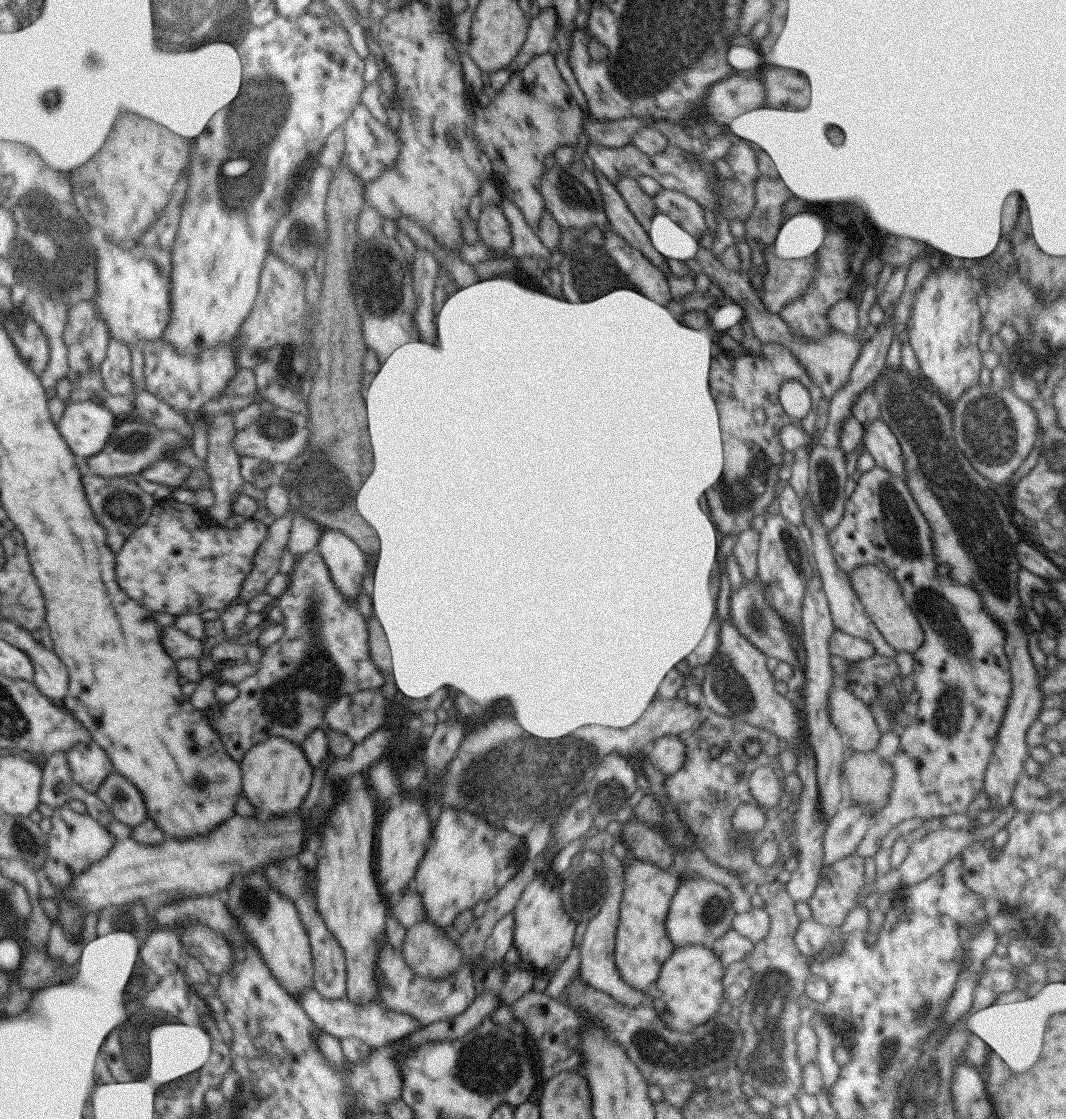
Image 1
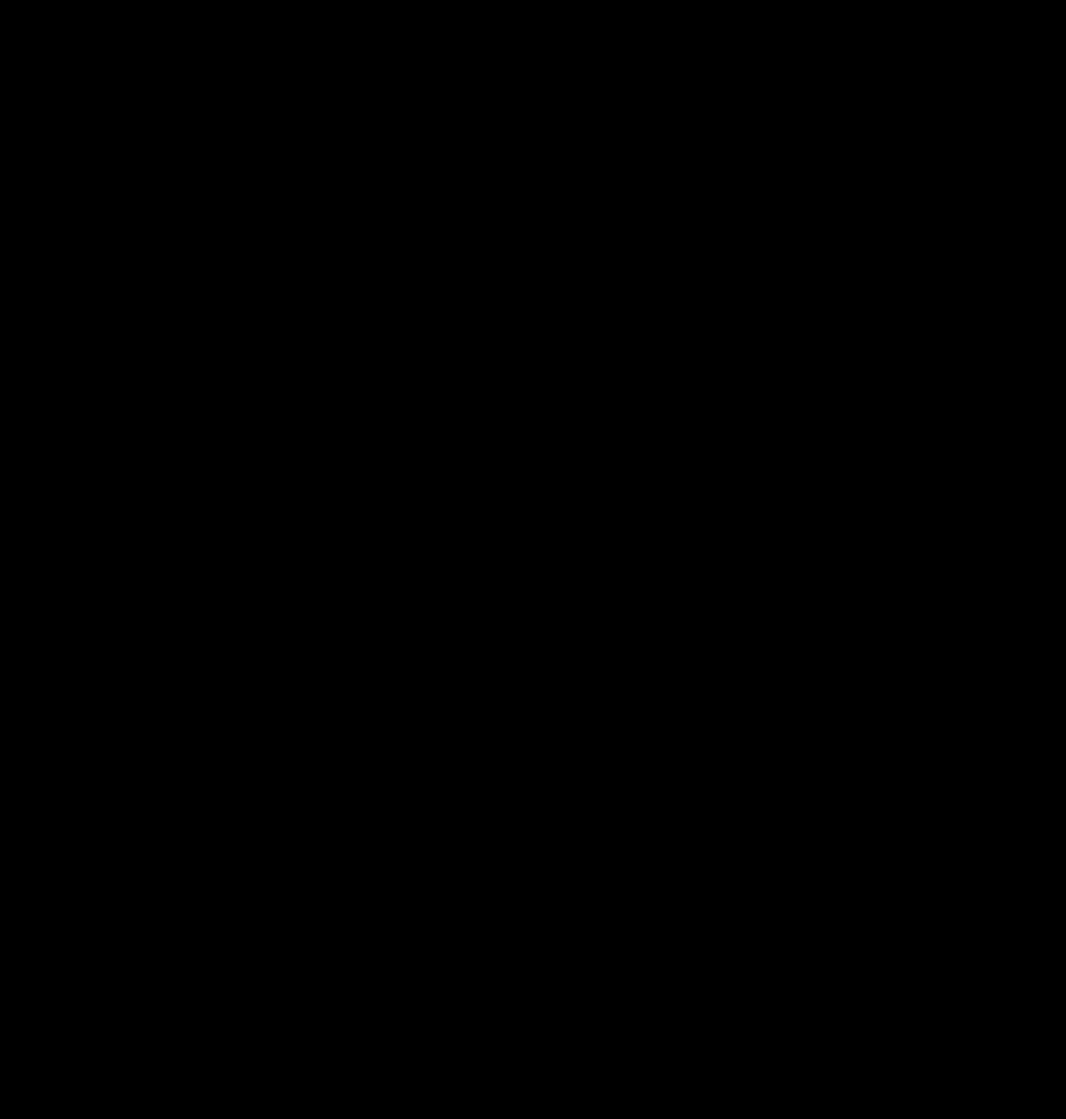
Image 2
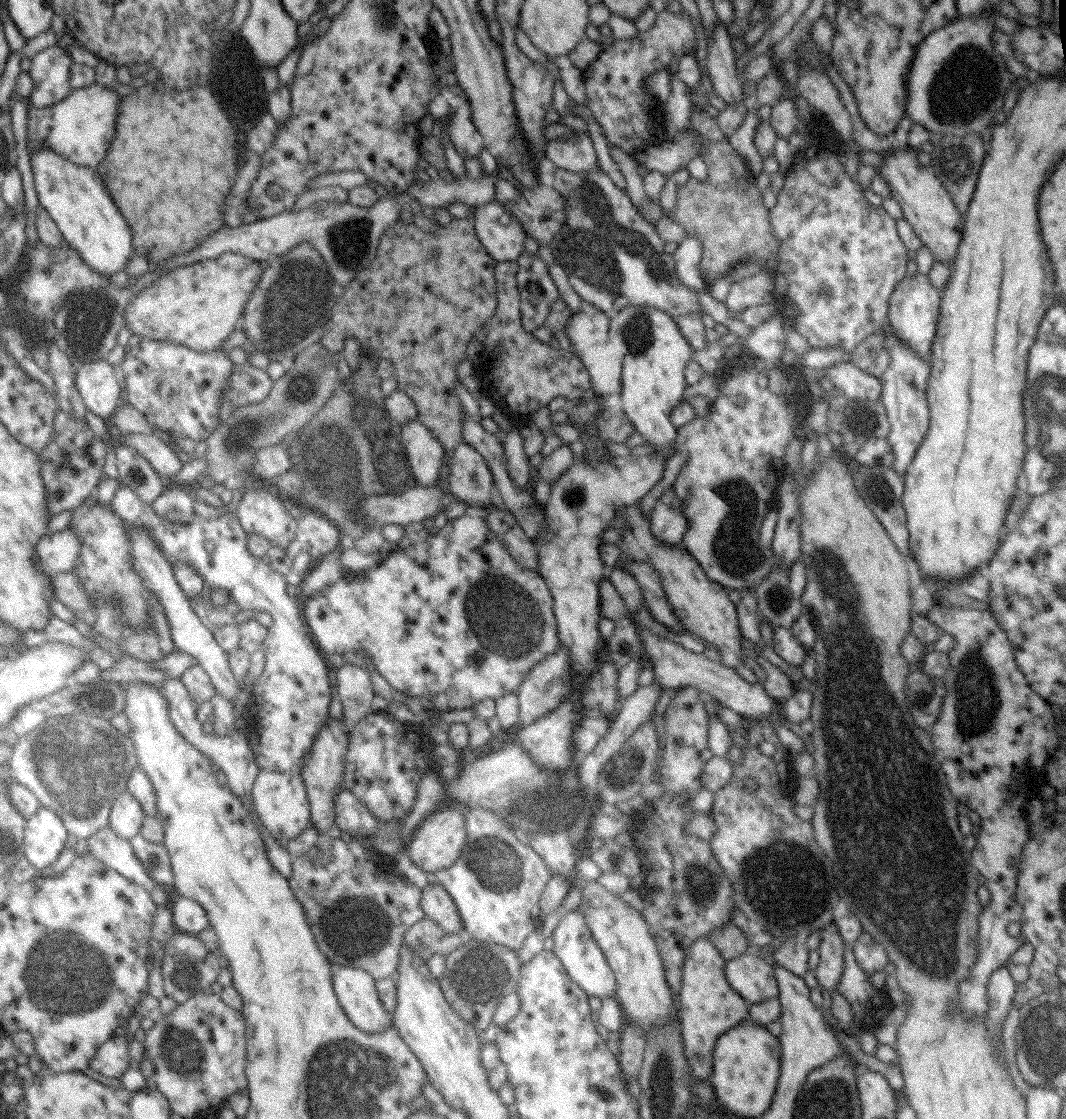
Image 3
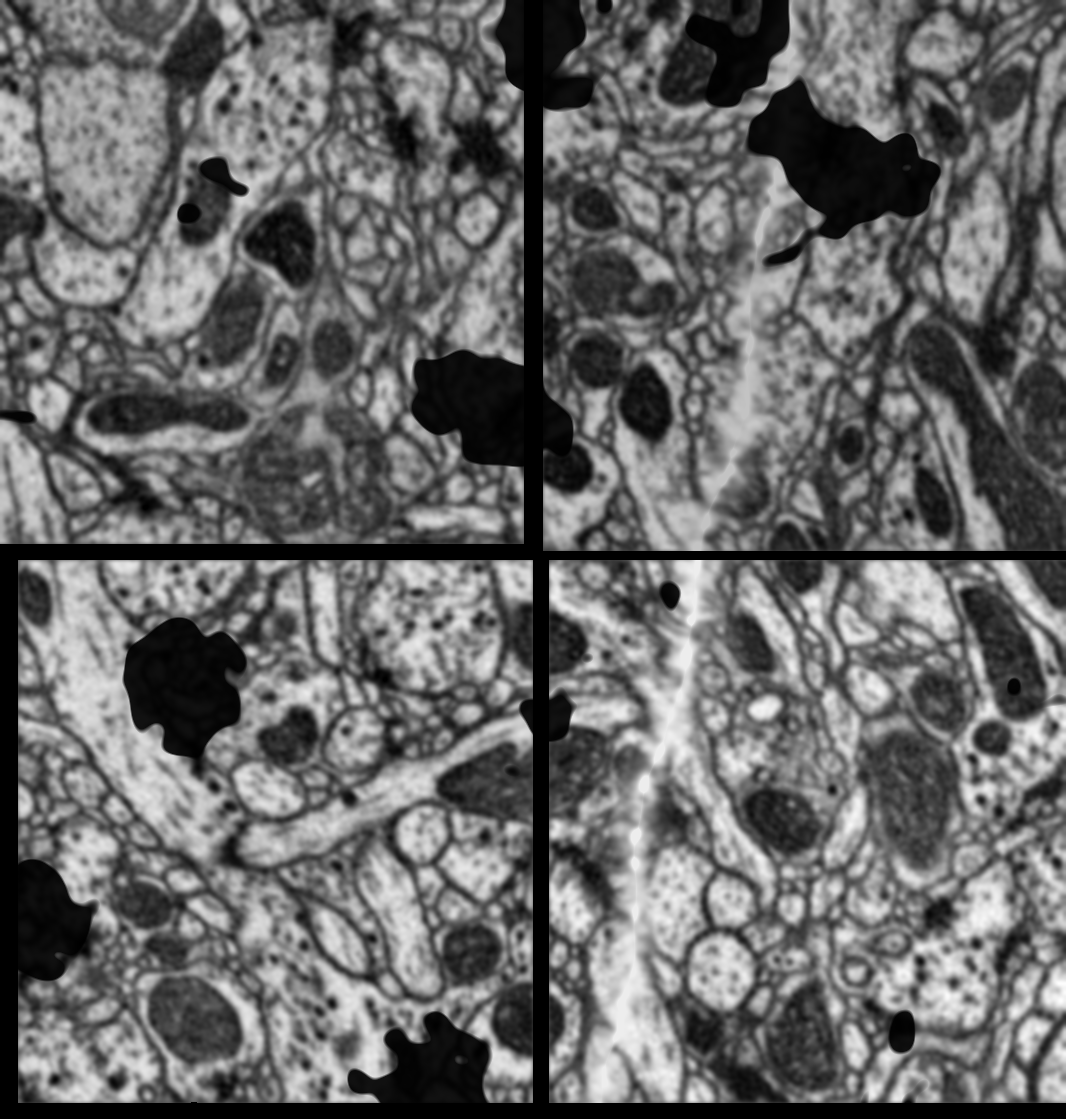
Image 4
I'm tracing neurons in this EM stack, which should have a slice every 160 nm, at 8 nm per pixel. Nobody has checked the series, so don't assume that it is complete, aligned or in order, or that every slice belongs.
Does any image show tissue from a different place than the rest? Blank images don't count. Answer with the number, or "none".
none

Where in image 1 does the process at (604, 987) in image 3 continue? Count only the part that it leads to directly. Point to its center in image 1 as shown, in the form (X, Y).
(547, 942)

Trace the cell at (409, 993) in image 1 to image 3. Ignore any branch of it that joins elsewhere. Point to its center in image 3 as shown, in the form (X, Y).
(477, 976)

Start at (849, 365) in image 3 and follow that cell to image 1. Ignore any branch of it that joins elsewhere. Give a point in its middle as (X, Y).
(881, 442)

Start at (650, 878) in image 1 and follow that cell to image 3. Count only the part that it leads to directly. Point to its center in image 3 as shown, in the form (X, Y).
(709, 1008)

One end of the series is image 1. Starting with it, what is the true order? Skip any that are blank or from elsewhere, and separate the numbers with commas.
1, 4, 3

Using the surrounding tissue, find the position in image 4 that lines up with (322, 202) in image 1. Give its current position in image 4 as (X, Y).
(293, 214)

